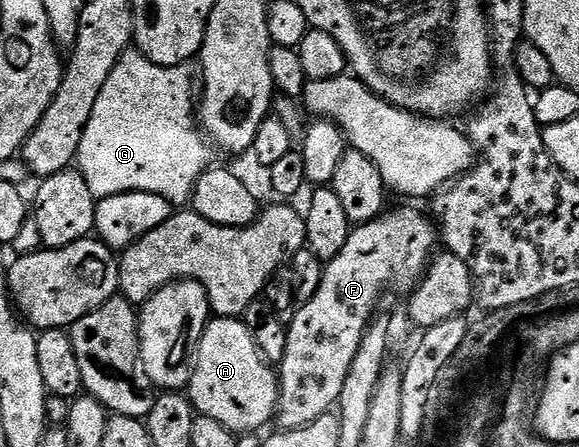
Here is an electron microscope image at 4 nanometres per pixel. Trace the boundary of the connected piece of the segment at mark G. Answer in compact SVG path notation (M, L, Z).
M131 46L121 55L119 62L115 66L115 70L111 70L111 78L107 78L107 82L103 82L103 90L99 90L99 99L95 101L95 110L91 110L91 118L87 118L87 130L83 130L83 138L79 142L79 150L77 151L77 159L75 161L76 171L83 174L83 178L87 182L87 186L91 189L91 194L98 200L103 198L111 198L115 194L127 194L128 192L150 192L151 194L159 194L163 198L167 198L167 202L171 202L174 206L185 206L193 199L193 191L199 182L199 178L214 163L213 152L210 141L207 139L204 131L199 127L199 120L196 115L189 116L186 120L177 120L189 107L195 104L195 88L193 92L193 80L195 84L195 72L189 64L176 64L175 66L159 66L155 62L151 62L143 53Z

